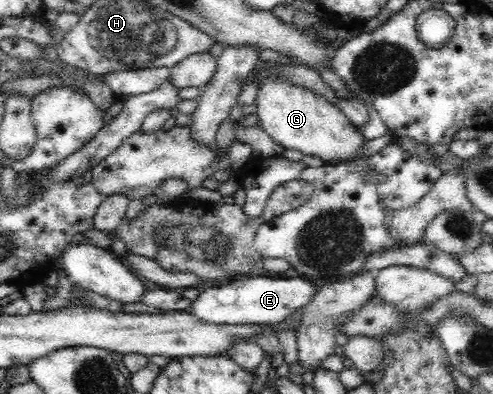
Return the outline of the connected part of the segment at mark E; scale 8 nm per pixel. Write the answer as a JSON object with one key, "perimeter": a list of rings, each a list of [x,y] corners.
{"perimeter":[[[253,274],[248,280],[229,281],[217,287],[209,287],[190,302],[186,313],[194,315],[198,321],[214,325],[266,325],[272,326],[286,320],[314,297],[316,286],[310,279],[274,278],[271,274]]]}

